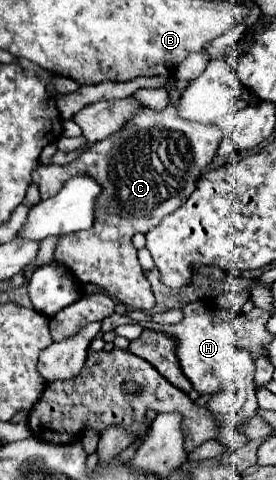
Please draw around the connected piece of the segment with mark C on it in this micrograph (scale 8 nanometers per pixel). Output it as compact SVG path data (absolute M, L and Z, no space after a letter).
M174 101L162 113L144 107L118 133L94 143L90 151L82 153L70 165L40 165L32 179L42 199L54 197L76 171L78 175L92 177L102 187L94 207L94 225L88 231L62 235L54 259L70 267L82 283L106 289L124 305L142 311L152 309L152 287L138 263L132 237L136 233L148 233L166 213L176 211L190 197L202 169L214 159L220 141L222 131L218 127L178 119Z

